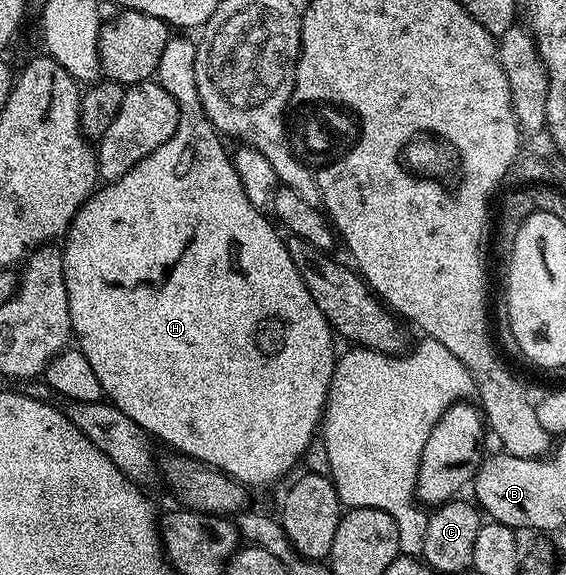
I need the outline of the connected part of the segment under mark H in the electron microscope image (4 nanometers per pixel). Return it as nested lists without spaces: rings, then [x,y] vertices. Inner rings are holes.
[[[170,35],[164,46],[164,54],[160,54],[160,66],[156,73],[157,83],[165,86],[168,94],[178,101],[178,125],[173,140],[164,142],[164,146],[156,146],[156,150],[152,150],[148,158],[136,162],[136,166],[132,166],[124,178],[103,183],[86,199],[66,231],[61,249],[64,286],[68,286],[70,331],[77,348],[84,358],[88,358],[96,379],[100,381],[103,397],[128,414],[128,418],[144,429],[147,436],[155,441],[163,440],[175,453],[190,456],[225,476],[231,476],[247,489],[266,488],[284,479],[297,466],[298,459],[309,450],[310,443],[313,440],[315,443],[332,386],[336,336],[320,306],[316,306],[312,294],[308,294],[308,286],[304,286],[304,278],[300,278],[300,270],[296,270],[296,262],[292,262],[292,254],[286,249],[283,233],[270,225],[265,211],[248,202],[248,194],[244,194],[244,186],[240,186],[240,174],[236,174],[231,153],[228,148],[226,152],[221,144],[223,141],[216,138],[214,127],[207,121],[200,94],[196,90],[194,71],[198,45],[186,36],[189,35]]]

